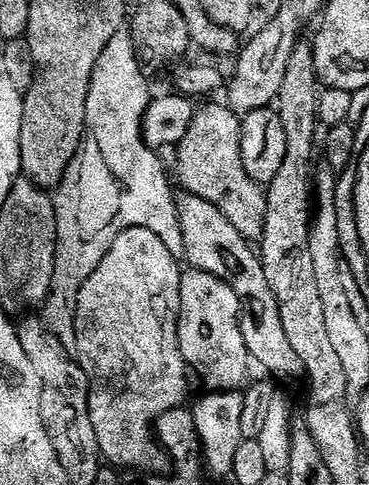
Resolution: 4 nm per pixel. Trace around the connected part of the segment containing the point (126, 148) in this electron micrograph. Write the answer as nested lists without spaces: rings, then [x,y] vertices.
[[[126,29],[119,30],[117,36],[113,36],[113,40],[105,44],[105,52],[101,52],[93,68],[85,100],[83,145],[68,168],[67,175],[63,177],[63,185],[53,194],[59,243],[55,253],[53,284],[42,307],[41,318],[52,336],[64,344],[75,341],[75,309],[85,280],[89,280],[89,276],[97,272],[101,260],[105,260],[113,240],[117,240],[121,232],[134,226],[145,228],[156,234],[175,258],[182,259],[185,252],[185,240],[181,240],[181,224],[177,220],[176,195],[171,194],[171,182],[163,171],[160,155],[143,140],[143,116],[153,97],[147,81],[148,75],[140,63],[139,55],[135,53],[130,33]]]

